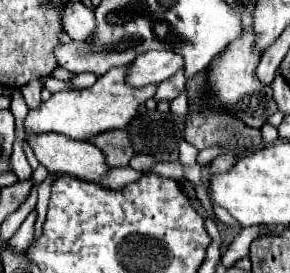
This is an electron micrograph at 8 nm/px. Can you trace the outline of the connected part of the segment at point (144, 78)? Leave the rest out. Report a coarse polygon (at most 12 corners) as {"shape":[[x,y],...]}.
{"shape":[[146,51],[128,65],[130,87],[160,85],[182,67],[172,51]]}

